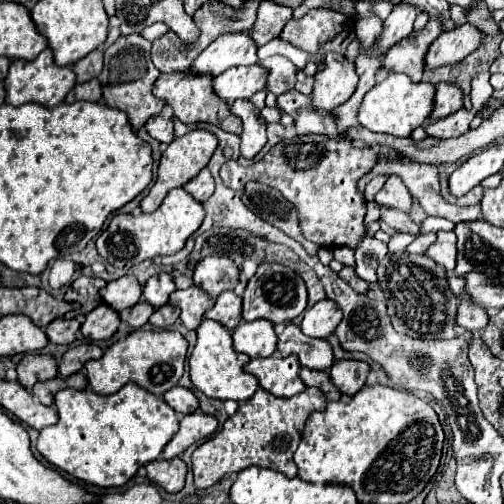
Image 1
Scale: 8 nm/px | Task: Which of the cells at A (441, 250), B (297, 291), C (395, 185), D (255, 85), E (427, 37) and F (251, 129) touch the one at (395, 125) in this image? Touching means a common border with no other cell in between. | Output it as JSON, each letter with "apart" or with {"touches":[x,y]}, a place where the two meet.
{"A":"apart","B":"apart","C":"apart","D":"apart","E":{"touches":[405,74]},"F":"apart"}

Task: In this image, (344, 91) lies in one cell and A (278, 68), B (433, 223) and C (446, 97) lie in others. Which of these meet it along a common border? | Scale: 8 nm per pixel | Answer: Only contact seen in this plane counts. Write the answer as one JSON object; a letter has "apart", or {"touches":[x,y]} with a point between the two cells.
{"A":"apart","B":"apart","C":"apart"}

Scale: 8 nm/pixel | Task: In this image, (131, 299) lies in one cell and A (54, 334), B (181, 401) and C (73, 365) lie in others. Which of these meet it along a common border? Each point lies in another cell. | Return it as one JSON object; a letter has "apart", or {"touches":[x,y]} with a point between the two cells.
{"A":"apart","B":"apart","C":"apart"}

